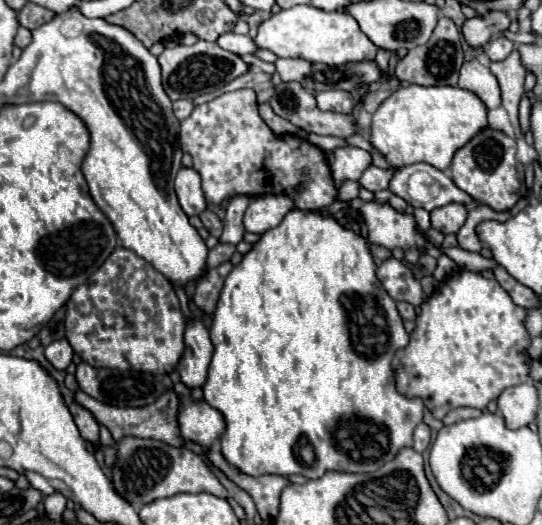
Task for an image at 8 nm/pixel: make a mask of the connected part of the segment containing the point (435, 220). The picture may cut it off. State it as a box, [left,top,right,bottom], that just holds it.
[430,204,468,234]

